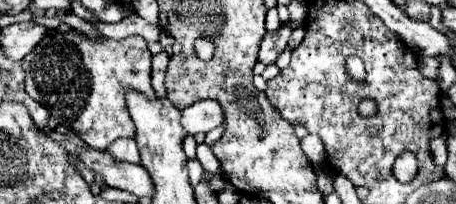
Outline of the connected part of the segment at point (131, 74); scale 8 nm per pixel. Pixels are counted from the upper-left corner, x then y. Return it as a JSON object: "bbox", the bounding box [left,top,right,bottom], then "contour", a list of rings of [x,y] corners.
{"bbox":[21,29,155,149],"contour":[[[69,29],[65,33],[43,37],[43,41],[27,57],[23,57],[21,63],[27,73],[27,93],[35,101],[39,101],[57,119],[59,125],[75,131],[93,149],[107,149],[109,143],[113,143],[119,137],[135,137],[135,125],[125,105],[127,89],[137,89],[147,97],[155,97],[151,89],[151,53],[147,49],[147,41],[139,35],[121,41],[109,37],[95,41],[77,29]]]}

